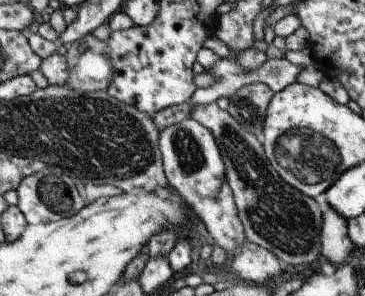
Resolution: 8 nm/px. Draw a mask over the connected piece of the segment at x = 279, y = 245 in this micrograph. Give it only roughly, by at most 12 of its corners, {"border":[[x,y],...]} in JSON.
{"border":[[215,102],[214,135],[246,241],[282,266],[320,254],[322,212]]}

